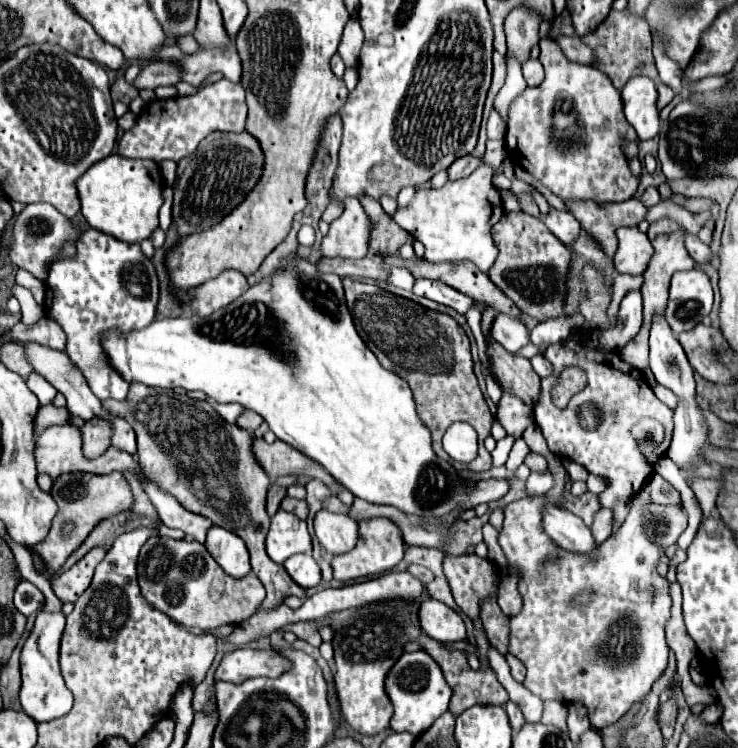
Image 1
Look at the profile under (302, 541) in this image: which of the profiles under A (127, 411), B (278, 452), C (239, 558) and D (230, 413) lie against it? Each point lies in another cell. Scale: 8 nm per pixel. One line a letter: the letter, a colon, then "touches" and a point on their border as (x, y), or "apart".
A: touches (265, 546)
B: apart
C: apart
D: apart

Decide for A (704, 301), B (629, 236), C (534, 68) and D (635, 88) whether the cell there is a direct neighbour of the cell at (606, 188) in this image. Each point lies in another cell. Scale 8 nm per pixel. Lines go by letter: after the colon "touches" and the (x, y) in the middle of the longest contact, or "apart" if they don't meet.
A: apart
B: apart
C: touches (544, 74)
D: touches (626, 118)

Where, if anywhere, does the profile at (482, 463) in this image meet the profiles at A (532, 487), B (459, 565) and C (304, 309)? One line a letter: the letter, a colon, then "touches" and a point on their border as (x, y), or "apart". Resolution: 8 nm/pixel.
A: apart
B: apart
C: touches (400, 377)

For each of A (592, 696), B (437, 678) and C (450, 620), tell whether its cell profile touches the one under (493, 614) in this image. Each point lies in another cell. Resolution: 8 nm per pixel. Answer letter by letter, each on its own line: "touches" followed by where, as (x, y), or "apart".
A: touches (510, 634)
B: apart
C: apart

